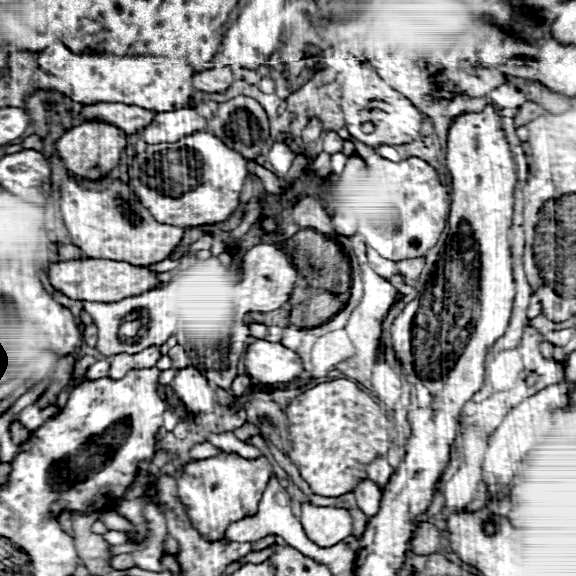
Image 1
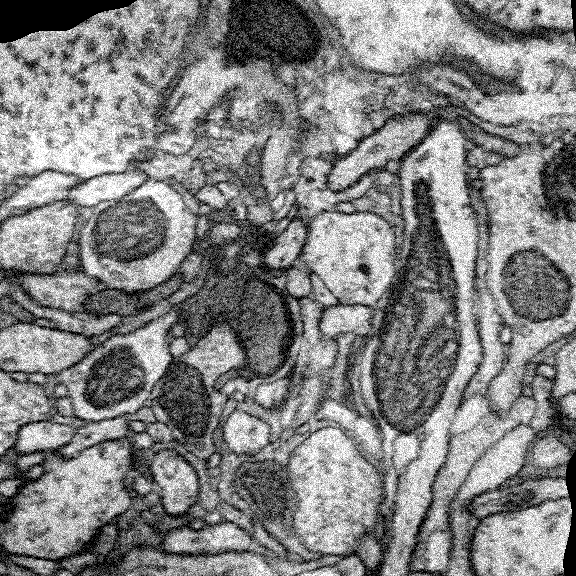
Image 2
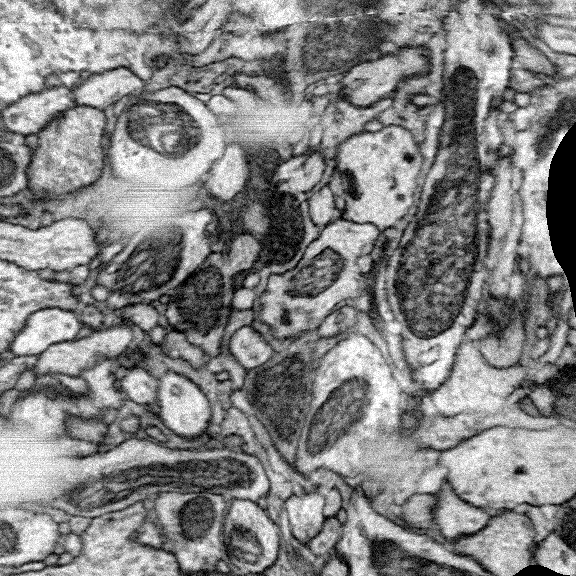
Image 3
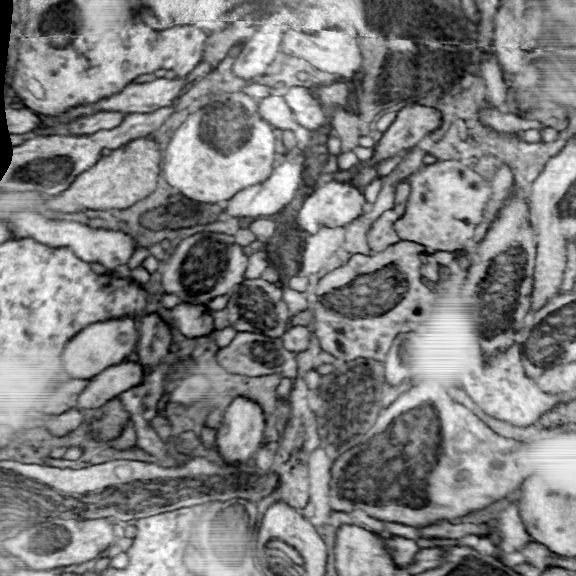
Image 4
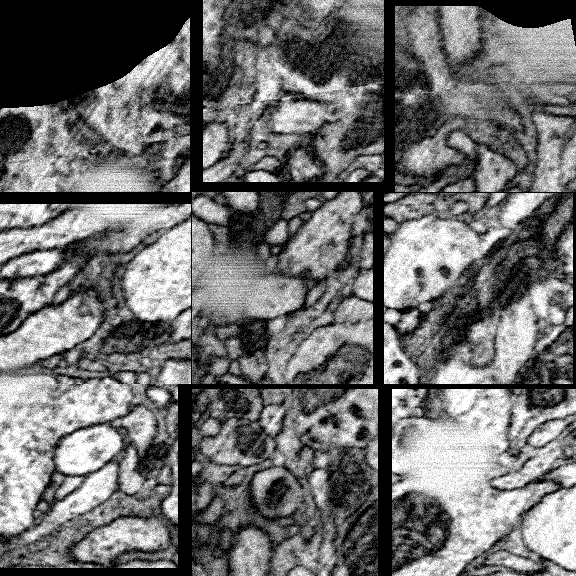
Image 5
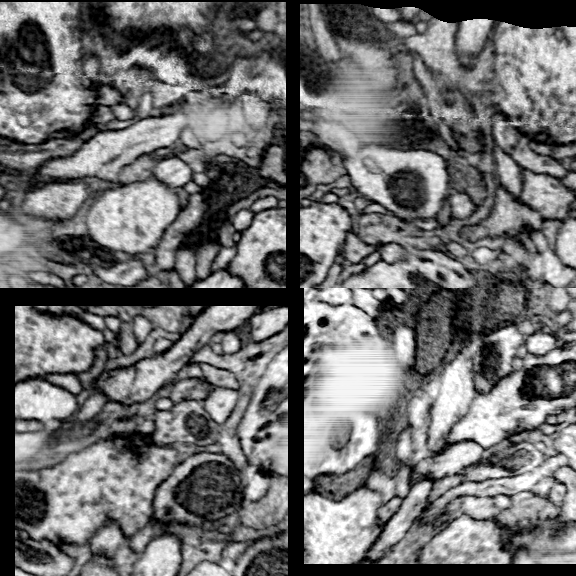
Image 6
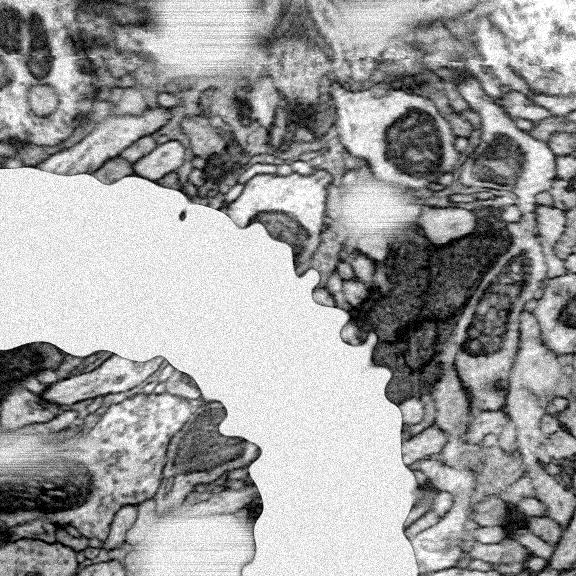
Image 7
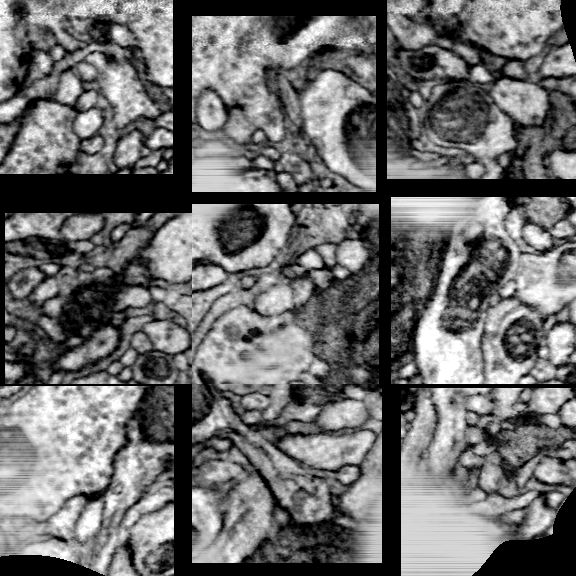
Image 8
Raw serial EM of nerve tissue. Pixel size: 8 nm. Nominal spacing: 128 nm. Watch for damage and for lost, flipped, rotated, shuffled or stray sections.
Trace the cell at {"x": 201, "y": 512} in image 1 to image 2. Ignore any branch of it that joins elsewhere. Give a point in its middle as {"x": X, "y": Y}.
{"x": 214, "y": 539}

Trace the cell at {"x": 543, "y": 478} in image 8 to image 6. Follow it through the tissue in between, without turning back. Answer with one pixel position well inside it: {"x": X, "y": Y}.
{"x": 558, "y": 492}

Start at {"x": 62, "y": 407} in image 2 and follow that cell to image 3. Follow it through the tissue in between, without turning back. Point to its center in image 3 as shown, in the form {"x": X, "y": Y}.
{"x": 90, "y": 315}

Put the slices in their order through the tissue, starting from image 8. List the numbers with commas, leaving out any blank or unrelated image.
8, 7, 6, 5, 4, 3, 2, 1

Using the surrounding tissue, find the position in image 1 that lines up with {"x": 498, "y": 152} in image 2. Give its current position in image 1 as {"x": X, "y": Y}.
{"x": 538, "y": 116}

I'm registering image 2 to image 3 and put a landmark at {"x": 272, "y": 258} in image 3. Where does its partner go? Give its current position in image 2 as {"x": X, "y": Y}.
{"x": 241, "y": 360}

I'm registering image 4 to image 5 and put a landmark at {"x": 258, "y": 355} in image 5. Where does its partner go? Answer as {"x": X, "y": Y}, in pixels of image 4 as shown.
{"x": 285, "y": 271}

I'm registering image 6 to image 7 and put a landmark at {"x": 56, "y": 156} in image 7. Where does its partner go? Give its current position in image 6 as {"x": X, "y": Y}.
{"x": 48, "y": 159}

